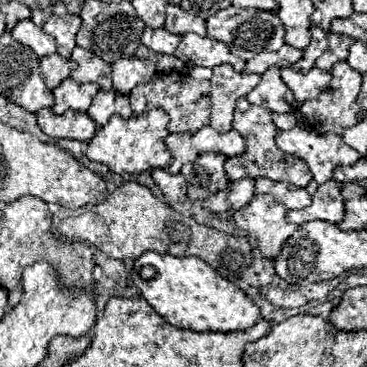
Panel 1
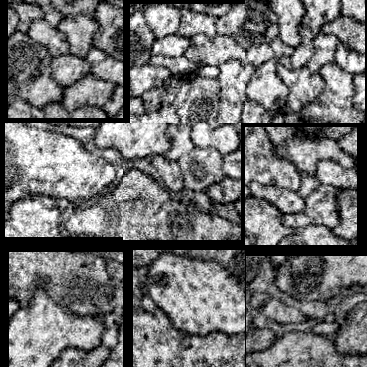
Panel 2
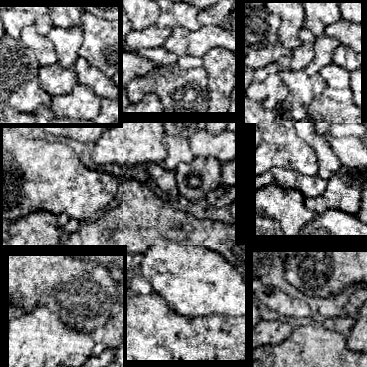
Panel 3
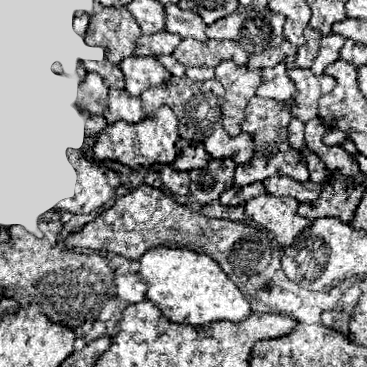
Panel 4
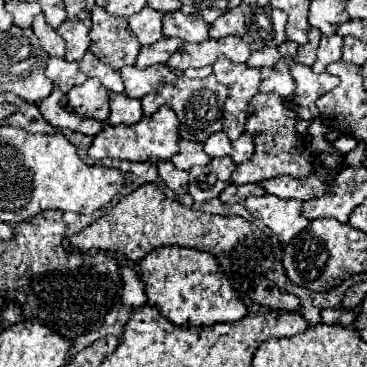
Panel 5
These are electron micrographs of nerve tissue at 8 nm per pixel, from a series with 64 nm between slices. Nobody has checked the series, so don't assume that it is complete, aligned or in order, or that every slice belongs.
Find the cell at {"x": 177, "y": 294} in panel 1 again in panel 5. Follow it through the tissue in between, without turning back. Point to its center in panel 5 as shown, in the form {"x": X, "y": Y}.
{"x": 188, "y": 285}

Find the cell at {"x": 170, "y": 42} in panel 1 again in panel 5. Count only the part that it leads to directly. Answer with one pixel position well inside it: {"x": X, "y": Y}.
{"x": 158, "y": 54}

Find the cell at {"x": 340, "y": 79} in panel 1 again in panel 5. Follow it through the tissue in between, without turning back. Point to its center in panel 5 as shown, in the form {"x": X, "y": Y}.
{"x": 348, "y": 108}

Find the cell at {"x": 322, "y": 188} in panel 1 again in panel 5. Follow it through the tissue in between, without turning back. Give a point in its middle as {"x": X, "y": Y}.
{"x": 347, "y": 191}

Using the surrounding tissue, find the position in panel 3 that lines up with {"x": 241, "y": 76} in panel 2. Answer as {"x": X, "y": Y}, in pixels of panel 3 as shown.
{"x": 226, "y": 64}

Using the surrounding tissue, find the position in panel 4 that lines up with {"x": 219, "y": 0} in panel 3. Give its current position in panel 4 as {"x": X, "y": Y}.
{"x": 227, "y": 15}

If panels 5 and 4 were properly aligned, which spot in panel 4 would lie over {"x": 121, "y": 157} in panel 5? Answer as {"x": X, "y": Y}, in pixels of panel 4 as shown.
{"x": 123, "y": 159}

